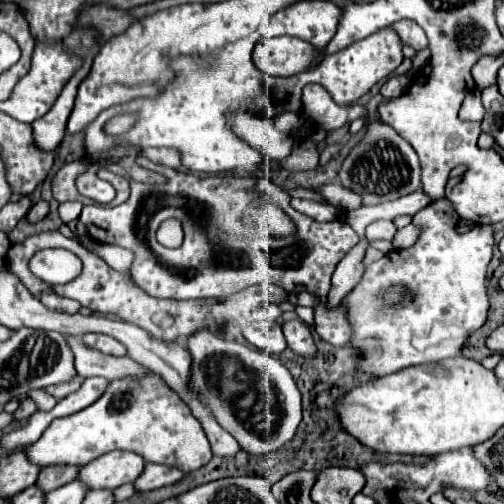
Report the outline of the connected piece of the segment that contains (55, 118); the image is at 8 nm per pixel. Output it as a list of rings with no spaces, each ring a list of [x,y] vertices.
[[[88,61],[88,67],[84,67],[84,71],[76,71],[76,75],[64,85],[62,93],[58,95],[56,103],[52,105],[52,109],[36,119],[32,123],[32,129],[34,129],[34,139],[36,139],[36,145],[38,147],[44,147],[44,151],[48,149],[56,149],[64,137],[64,131],[66,131],[66,121],[68,121],[68,115],[72,113],[72,107],[74,107],[74,97],[76,97],[76,87],[80,83],[80,79],[84,79],[84,73],[88,75],[90,71],[90,63]]]

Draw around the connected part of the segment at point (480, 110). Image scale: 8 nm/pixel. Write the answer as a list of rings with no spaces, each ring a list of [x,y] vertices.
[[[470,93],[462,107],[460,107],[460,115],[458,115],[462,121],[480,121],[484,117],[484,107],[480,103],[480,93]]]

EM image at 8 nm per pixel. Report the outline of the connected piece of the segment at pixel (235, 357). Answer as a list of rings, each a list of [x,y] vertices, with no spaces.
[[[208,329],[196,331],[188,343],[188,351],[192,351],[192,359],[196,359],[196,367],[192,367],[192,375],[196,375],[196,389],[200,391],[204,403],[216,411],[218,423],[236,437],[240,447],[252,455],[268,455],[280,449],[286,441],[290,441],[302,421],[302,407],[300,407],[300,391],[290,375],[290,371],[272,355],[252,349],[244,343],[226,341],[214,335]]]

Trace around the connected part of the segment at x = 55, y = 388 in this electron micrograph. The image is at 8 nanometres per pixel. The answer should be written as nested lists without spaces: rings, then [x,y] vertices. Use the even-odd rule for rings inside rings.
[[[76,375],[72,381],[68,381],[68,383],[58,383],[58,385],[52,385],[52,387],[48,387],[46,391],[54,397],[54,399],[62,399],[62,397],[66,397],[66,395],[70,395],[72,391],[76,391],[78,387],[80,387],[80,377]]]

